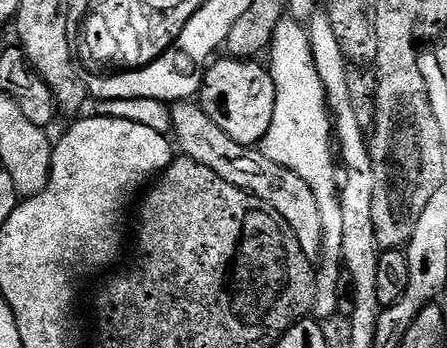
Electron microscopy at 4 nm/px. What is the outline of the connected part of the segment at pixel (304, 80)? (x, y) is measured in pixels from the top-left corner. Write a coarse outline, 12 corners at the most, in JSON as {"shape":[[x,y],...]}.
{"shape":[[307,32],[269,48],[273,125],[261,149],[317,199],[314,318],[339,307],[341,205],[333,121]]}

